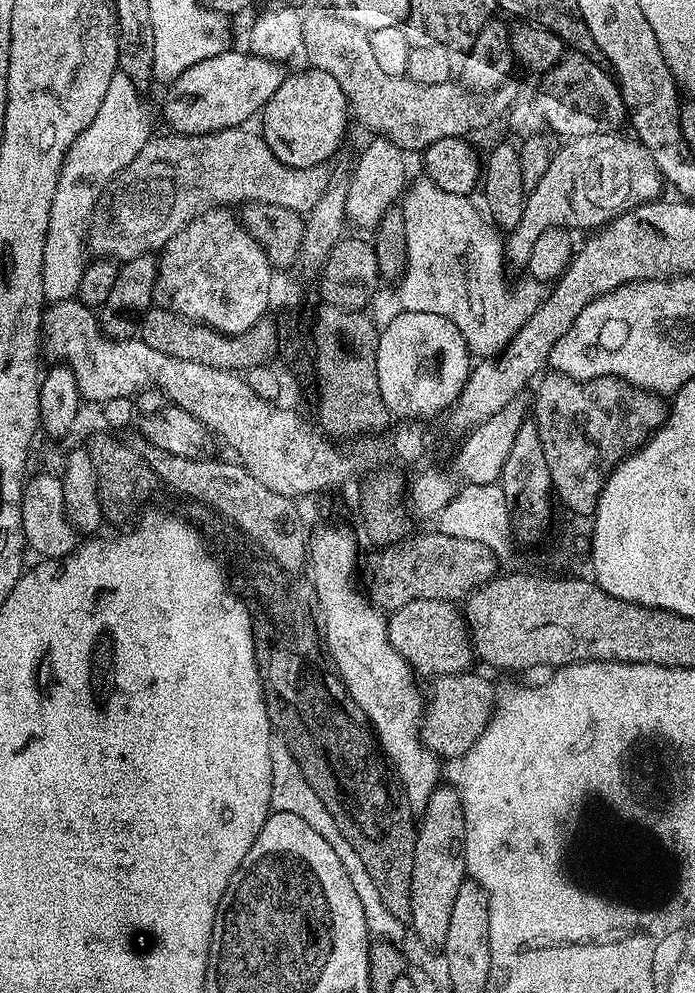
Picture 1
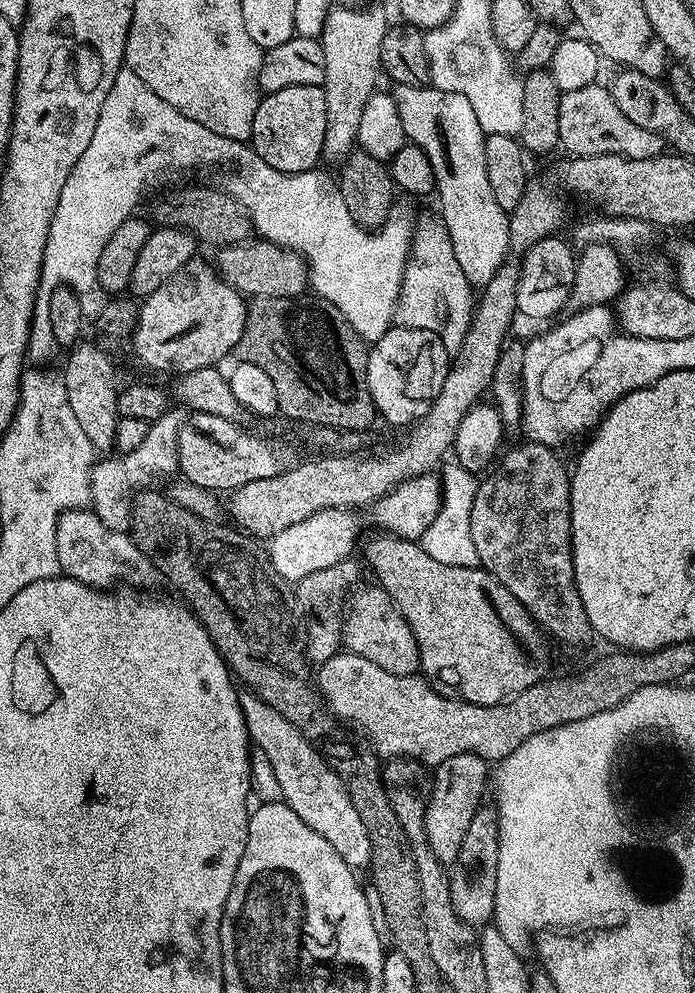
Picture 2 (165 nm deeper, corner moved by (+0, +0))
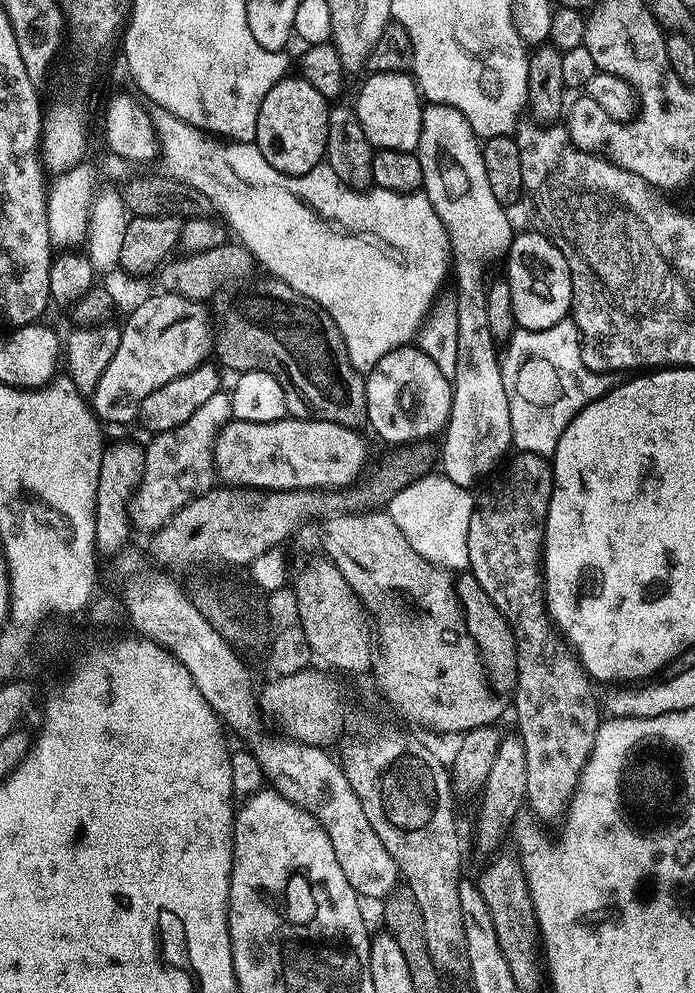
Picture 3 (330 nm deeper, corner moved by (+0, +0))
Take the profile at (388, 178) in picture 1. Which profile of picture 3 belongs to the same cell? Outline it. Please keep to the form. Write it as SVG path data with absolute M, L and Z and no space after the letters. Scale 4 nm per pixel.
M374 72L360 88L354 111L373 149L415 152L422 138L425 105L416 81L408 72Z

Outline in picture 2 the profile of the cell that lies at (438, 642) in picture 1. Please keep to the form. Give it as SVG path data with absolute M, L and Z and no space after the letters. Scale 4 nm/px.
M361 587L356 590L361 592L351 593L352 601L348 604L348 617L344 620L344 634L342 633L343 647L362 658L370 658L374 666L382 666L382 670L390 670L390 674L411 676L420 667L420 651L414 634L384 589L371 587Z

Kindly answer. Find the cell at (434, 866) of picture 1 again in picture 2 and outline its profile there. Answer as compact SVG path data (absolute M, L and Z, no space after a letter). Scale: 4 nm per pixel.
M467 752L446 758L446 762L435 765L433 772L436 773L432 776L432 792L430 788L426 796L428 809L424 815L424 833L434 858L451 866L458 858L458 850L462 850L462 838L474 814L482 806L480 799L484 796L484 783L490 780L490 764L478 754Z

